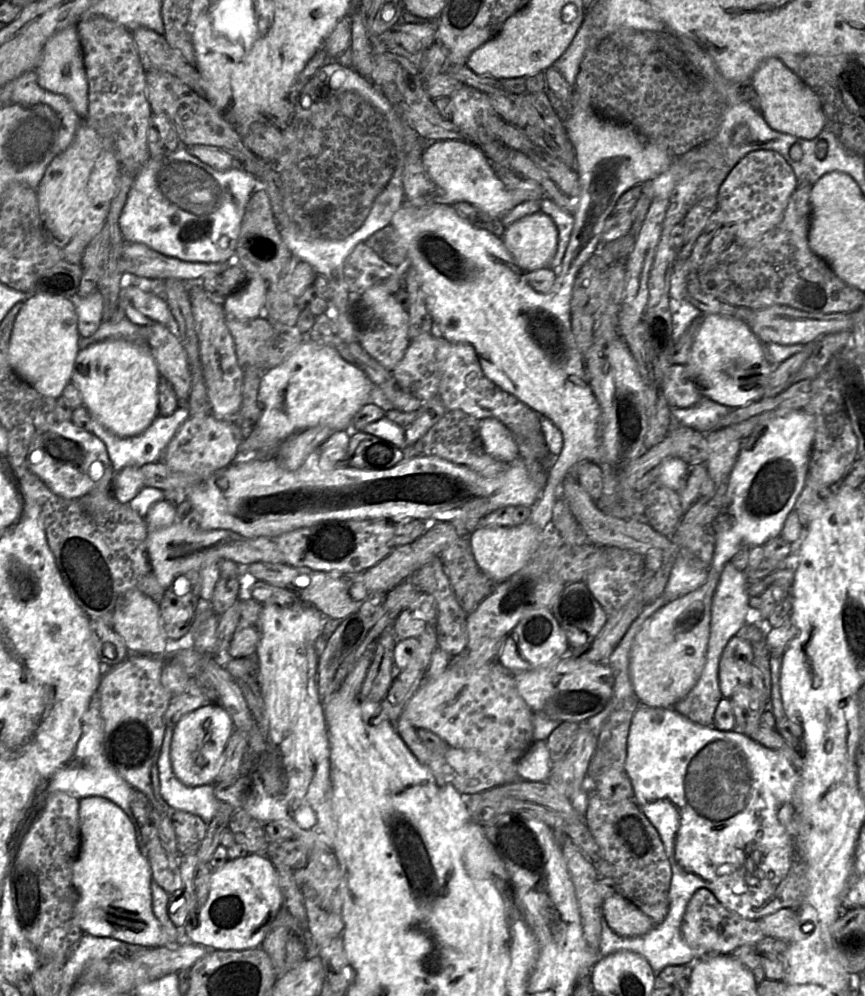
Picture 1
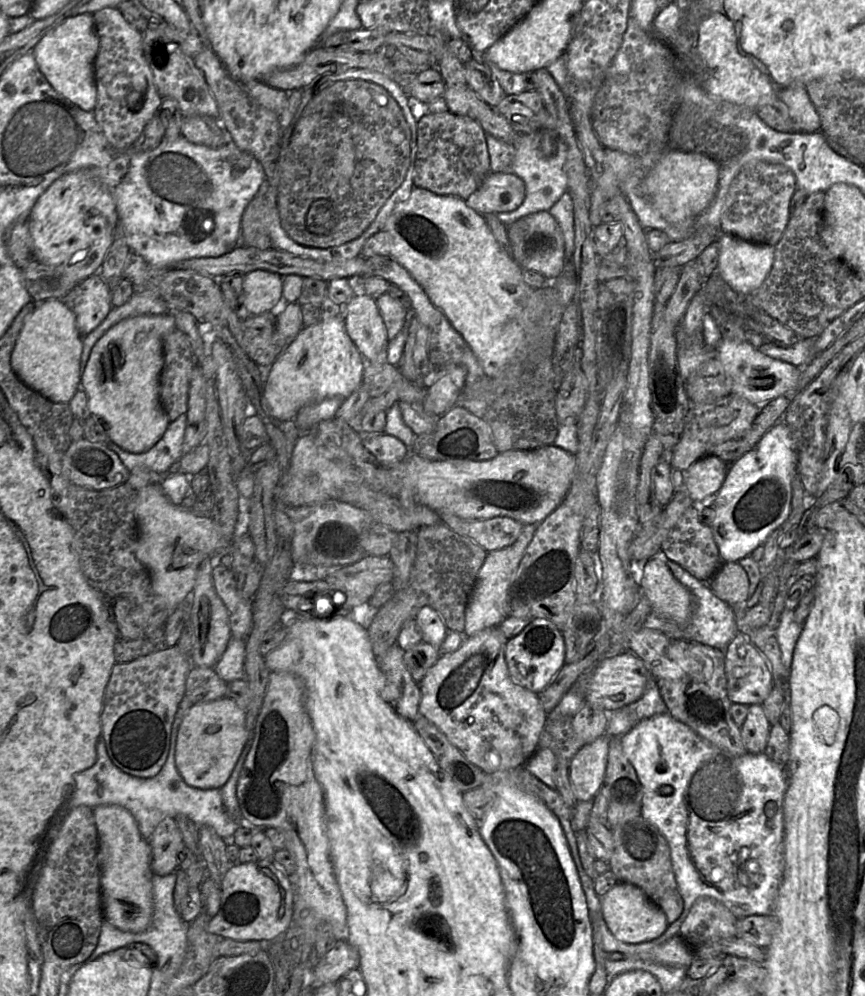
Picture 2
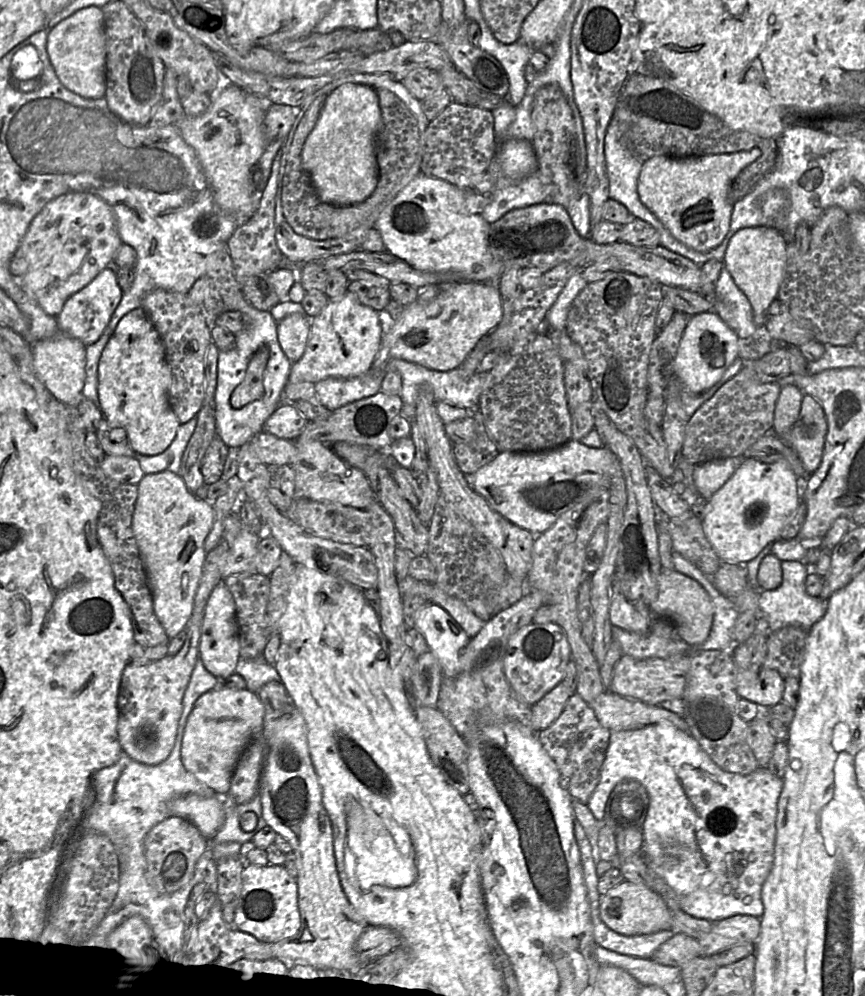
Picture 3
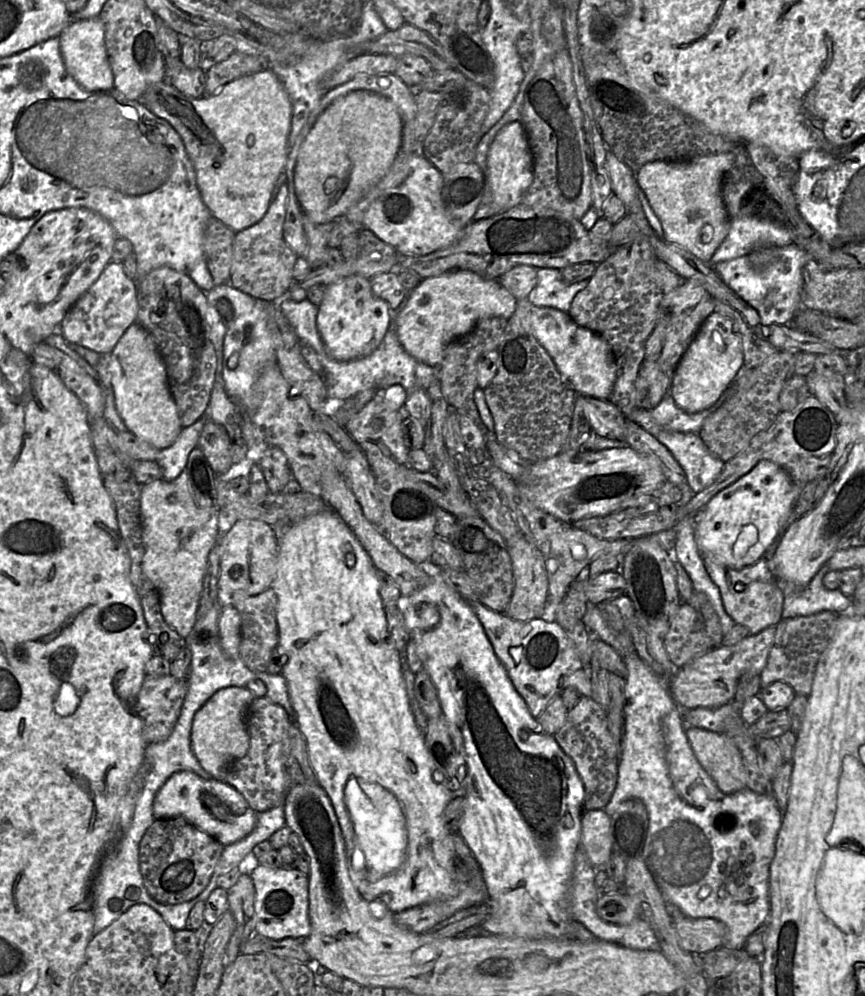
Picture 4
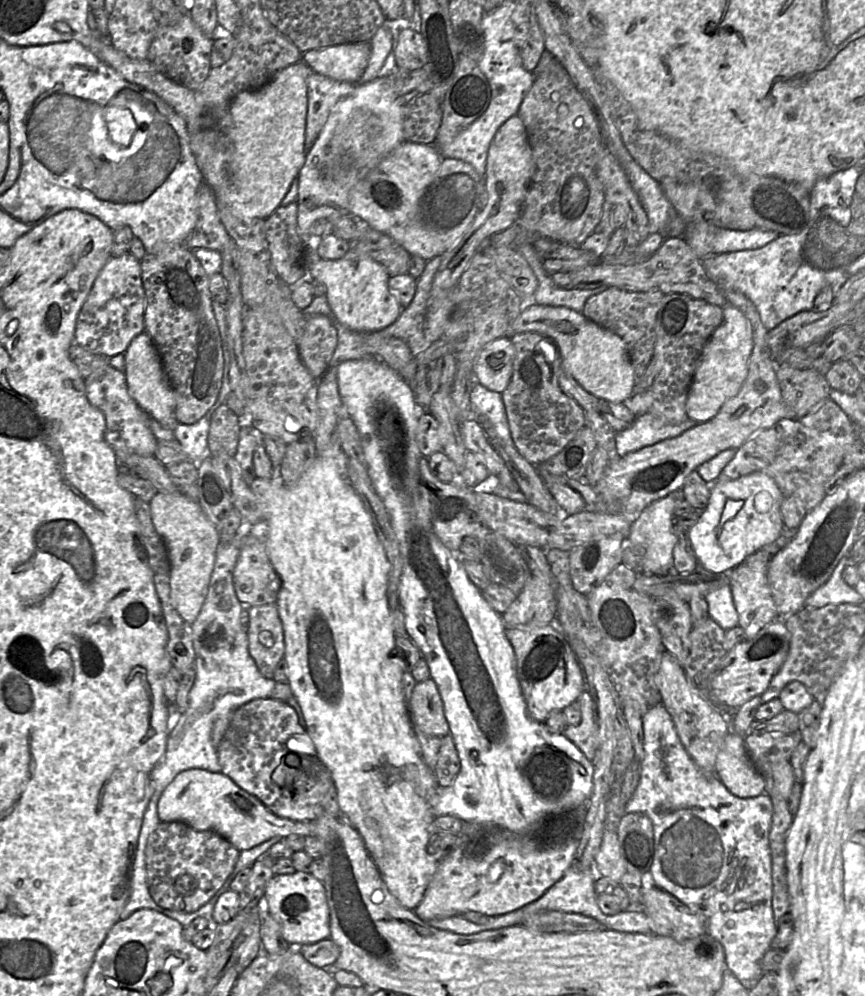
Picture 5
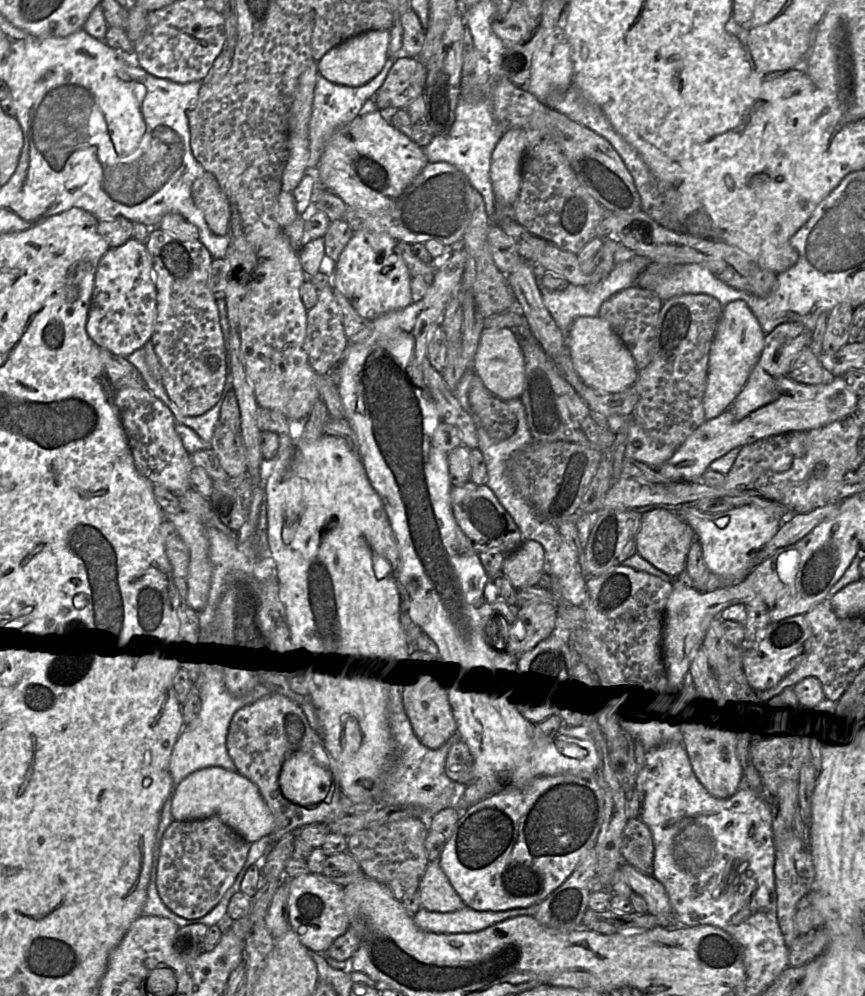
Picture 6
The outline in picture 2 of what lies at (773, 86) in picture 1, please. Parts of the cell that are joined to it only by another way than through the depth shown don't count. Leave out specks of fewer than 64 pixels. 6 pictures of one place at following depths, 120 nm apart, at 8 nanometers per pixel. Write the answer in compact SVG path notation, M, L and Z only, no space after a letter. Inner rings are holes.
M793 85L781 90L778 99L789 109L797 132L815 133L821 129L821 121L806 88Z

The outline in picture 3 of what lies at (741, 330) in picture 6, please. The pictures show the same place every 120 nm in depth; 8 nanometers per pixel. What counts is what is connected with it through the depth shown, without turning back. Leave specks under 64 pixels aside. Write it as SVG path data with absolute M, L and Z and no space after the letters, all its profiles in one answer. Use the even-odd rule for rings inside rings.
M717 312L697 313L689 317L673 360L672 375L685 390L699 394L719 382L739 356L740 338L735 330Z

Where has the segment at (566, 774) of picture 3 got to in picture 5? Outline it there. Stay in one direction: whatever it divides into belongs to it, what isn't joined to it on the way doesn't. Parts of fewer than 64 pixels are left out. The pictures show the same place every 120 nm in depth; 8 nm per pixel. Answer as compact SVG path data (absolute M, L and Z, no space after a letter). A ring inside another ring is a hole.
M587 690L577 701L581 708L581 721L576 725L567 725L563 735L572 741L592 762L597 747L597 725L594 718L593 700Z

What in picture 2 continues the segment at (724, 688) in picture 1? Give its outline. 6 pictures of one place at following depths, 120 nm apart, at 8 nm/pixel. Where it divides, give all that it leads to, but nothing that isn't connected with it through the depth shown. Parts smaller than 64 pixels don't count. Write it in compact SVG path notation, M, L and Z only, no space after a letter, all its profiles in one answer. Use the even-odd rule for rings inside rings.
M738 633L727 645L725 673L732 703L763 704L774 687L772 672L750 640Z

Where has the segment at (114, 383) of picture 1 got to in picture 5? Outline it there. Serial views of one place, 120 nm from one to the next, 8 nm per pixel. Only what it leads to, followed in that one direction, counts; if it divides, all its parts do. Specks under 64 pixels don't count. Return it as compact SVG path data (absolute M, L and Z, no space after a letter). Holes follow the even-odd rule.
M143 331L131 341L124 352L124 374L130 396L165 429L174 431L179 421L175 414L175 395L166 376L161 357L151 337Z

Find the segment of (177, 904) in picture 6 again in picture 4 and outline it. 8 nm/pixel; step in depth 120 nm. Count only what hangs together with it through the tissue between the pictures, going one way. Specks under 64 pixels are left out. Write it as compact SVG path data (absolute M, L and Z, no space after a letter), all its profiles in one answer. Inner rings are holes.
M182 818L155 819L139 845L139 867L149 895L161 904L176 905L197 898L209 885L224 845Z

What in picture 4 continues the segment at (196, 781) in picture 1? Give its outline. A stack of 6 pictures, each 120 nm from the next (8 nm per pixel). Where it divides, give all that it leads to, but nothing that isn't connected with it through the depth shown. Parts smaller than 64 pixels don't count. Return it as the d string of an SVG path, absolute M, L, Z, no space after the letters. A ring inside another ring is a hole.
M226 687L215 692L196 712L191 729L191 747L201 767L214 779L224 781L231 763L249 748L246 715L256 699L247 687Z

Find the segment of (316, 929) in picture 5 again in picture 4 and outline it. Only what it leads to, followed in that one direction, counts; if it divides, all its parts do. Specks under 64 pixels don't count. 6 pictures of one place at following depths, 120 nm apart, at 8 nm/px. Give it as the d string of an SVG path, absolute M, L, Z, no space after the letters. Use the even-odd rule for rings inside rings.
M258 865L251 878L255 887L255 932L274 940L307 937L311 931L308 876L296 869Z

